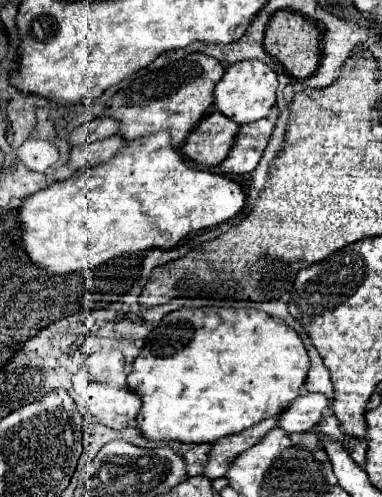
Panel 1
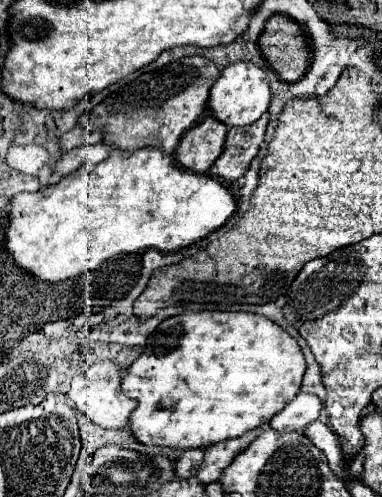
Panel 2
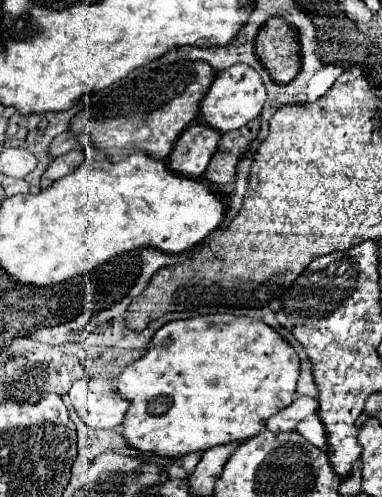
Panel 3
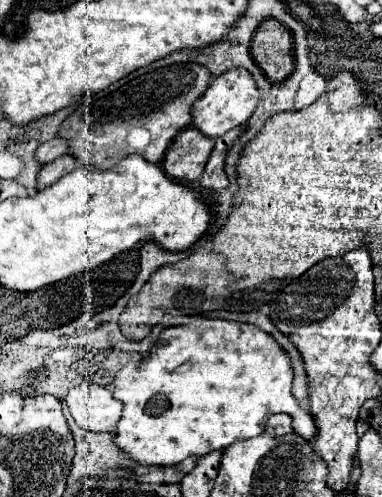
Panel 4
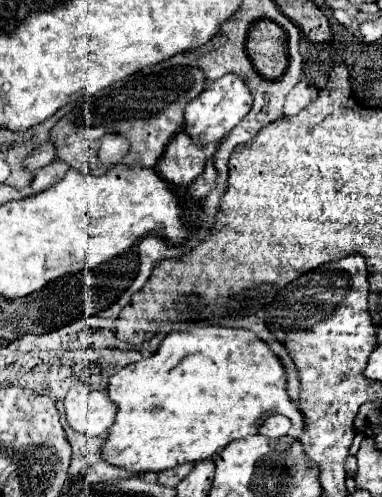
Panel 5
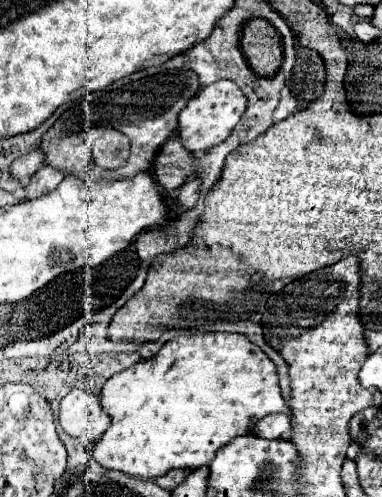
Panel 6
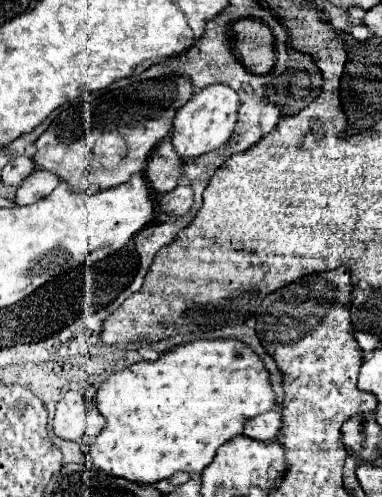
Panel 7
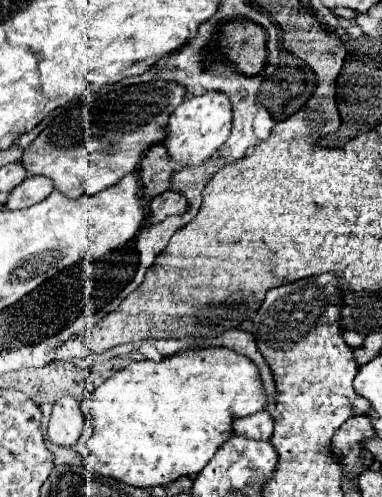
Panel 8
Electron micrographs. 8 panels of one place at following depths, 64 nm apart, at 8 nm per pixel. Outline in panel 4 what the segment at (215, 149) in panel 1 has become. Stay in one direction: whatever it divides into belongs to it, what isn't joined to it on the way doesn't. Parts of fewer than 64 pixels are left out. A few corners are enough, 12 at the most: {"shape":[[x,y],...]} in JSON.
{"shape":[[186,128],[162,168],[172,180],[198,182],[214,142]]}

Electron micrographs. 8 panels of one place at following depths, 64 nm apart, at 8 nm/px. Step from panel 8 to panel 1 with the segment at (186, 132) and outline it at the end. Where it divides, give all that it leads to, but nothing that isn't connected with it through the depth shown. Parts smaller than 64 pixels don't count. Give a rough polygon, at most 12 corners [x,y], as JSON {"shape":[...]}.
{"shape":[[260,60],[226,68],[220,114],[250,124],[276,104],[276,72]]}

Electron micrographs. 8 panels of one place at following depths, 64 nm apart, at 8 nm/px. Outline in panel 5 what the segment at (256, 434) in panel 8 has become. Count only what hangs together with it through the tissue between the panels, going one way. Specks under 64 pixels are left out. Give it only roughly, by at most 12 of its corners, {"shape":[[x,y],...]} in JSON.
{"shape":[[274,414],[264,420],[260,434],[280,438],[288,434],[290,420]]}

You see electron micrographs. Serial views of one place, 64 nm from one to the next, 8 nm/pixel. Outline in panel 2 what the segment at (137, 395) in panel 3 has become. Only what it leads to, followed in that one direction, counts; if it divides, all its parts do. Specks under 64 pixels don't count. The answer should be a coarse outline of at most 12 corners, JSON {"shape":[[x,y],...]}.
{"shape":[[248,312],[164,320],[122,378],[146,446],[270,422],[306,370]]}

